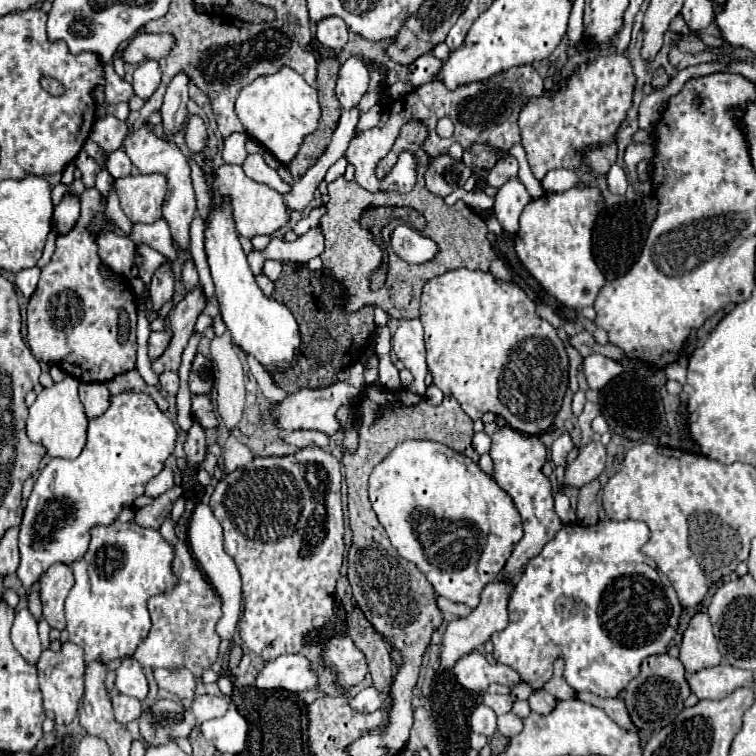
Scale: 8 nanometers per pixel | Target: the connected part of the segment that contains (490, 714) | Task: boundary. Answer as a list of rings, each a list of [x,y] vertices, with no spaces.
[[[484,704],[476,706],[476,710],[470,716],[470,728],[472,732],[484,734],[484,736],[492,736],[496,730],[496,714],[492,708],[486,708]]]

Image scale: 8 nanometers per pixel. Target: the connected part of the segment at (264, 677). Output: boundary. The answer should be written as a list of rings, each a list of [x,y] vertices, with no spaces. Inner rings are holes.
[[[292,654],[266,662],[256,674],[252,686],[258,690],[284,688],[288,692],[302,692],[316,688],[316,676],[310,672],[304,654]]]

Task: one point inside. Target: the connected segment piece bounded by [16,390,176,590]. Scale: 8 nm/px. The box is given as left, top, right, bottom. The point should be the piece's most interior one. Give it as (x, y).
(127, 446)

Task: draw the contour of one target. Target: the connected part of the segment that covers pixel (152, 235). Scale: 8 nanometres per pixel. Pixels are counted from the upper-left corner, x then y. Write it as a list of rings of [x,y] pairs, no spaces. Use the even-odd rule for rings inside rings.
[[[156,220],[154,224],[134,224],[134,234],[130,236],[130,240],[148,244],[150,248],[162,252],[170,260],[176,258],[176,248],[168,224],[164,220]]]

